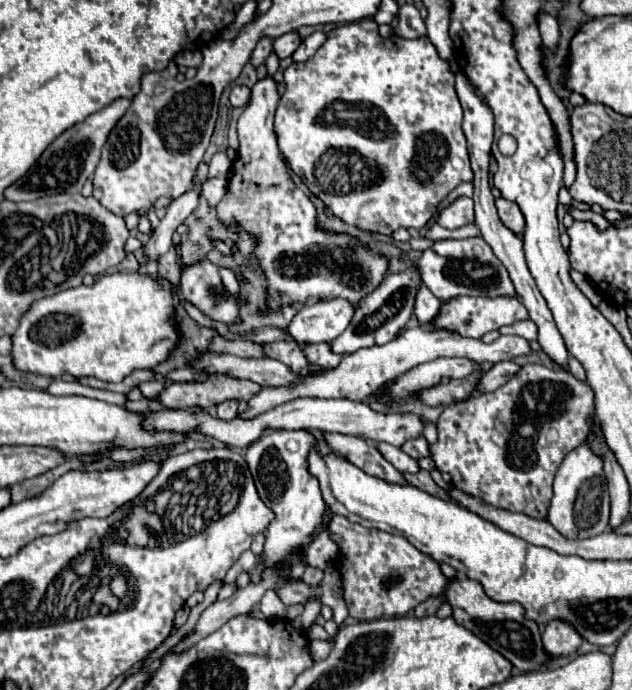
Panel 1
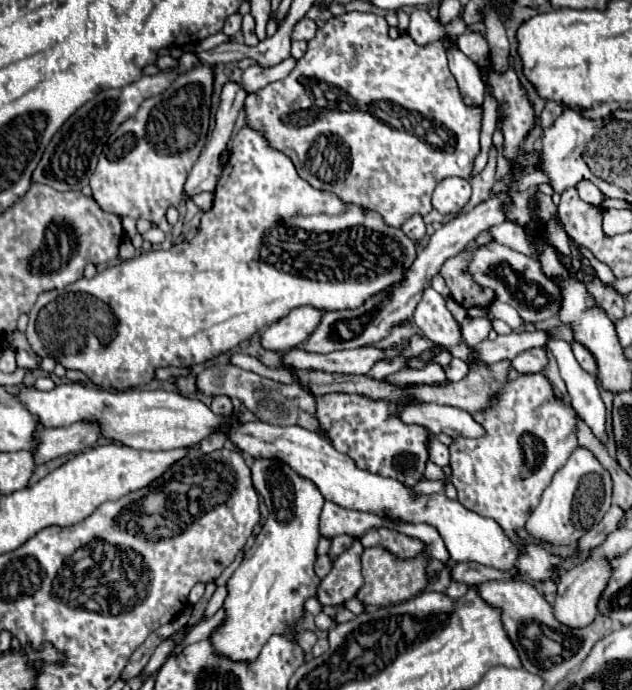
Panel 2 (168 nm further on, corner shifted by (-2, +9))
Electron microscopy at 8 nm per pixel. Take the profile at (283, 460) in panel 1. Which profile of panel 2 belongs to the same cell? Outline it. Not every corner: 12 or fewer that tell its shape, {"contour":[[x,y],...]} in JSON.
{"contour":[[255,459],[269,517],[227,579],[219,657],[251,663],[317,597],[323,495]]}

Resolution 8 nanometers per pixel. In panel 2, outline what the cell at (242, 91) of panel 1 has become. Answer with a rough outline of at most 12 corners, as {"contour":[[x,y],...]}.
{"contour":[[289,57],[279,65],[263,69],[251,65],[243,71],[241,85],[255,93],[265,85],[283,79],[295,67]]}

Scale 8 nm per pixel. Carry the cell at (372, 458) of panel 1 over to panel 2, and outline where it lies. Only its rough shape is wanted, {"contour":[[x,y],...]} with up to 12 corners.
{"contour":[[235,365],[197,377],[237,397],[259,421],[319,431],[313,395]]}

